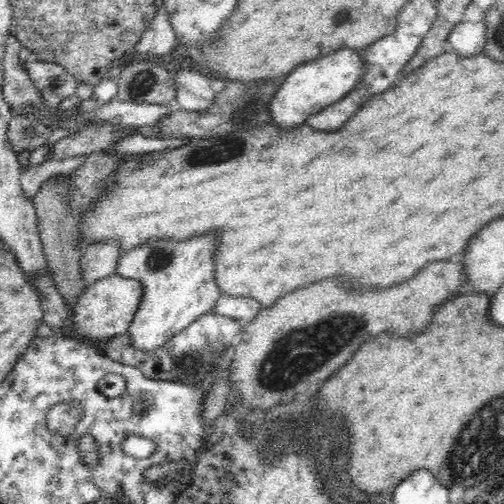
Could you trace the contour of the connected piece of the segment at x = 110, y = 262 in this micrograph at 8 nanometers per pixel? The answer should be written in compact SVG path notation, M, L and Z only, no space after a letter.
M108 240L108 242L96 242L90 244L84 258L81 258L80 268L84 284L94 284L107 275L112 275L117 267L120 252L118 252L119 242Z

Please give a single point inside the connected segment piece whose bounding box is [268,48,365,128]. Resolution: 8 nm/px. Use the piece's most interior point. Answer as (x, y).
(310, 87)

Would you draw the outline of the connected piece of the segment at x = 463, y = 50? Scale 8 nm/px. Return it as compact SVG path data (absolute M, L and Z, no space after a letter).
M460 22L447 36L447 49L458 56L474 56L483 52L486 44L486 22Z

